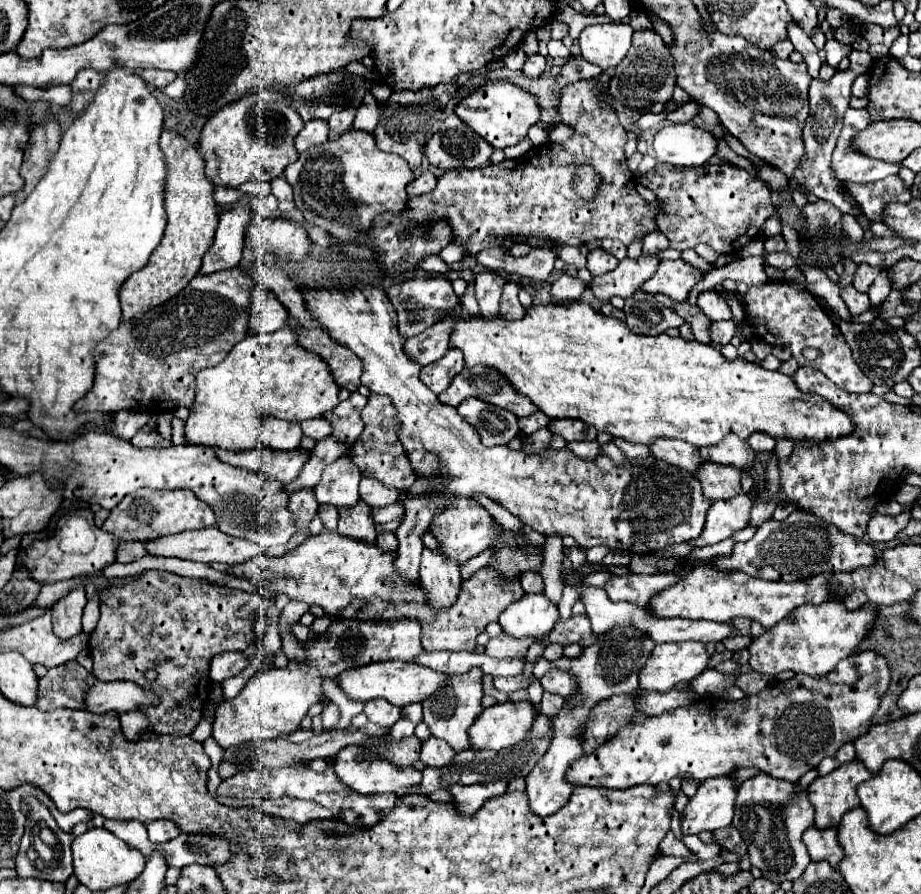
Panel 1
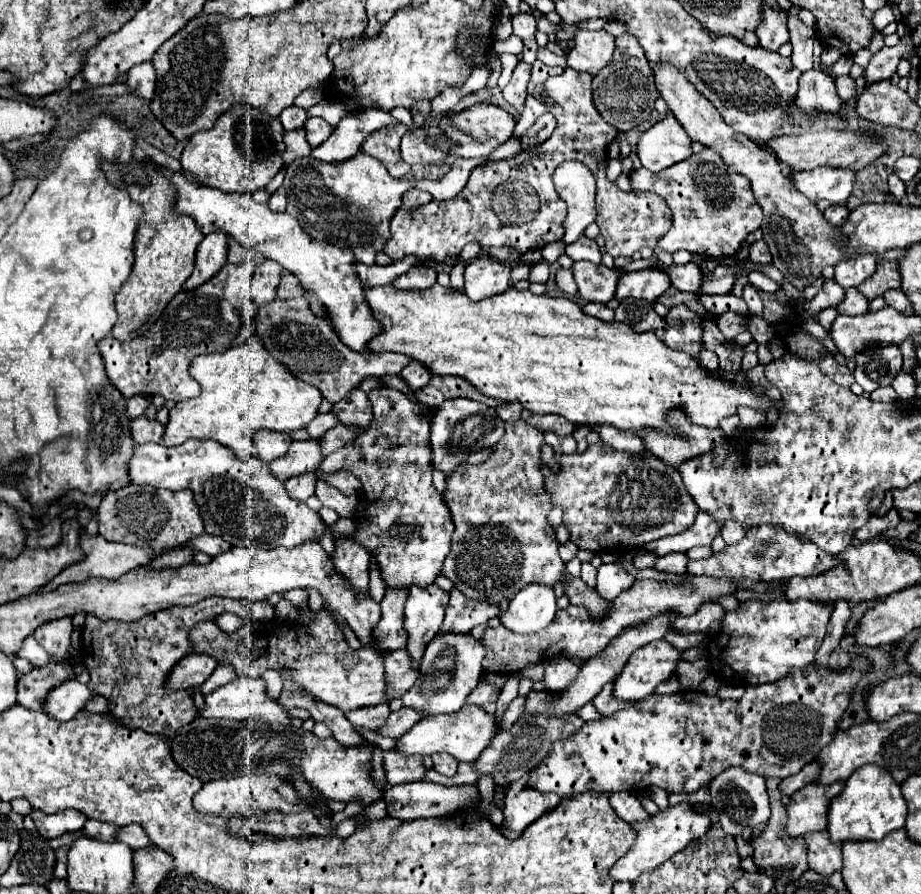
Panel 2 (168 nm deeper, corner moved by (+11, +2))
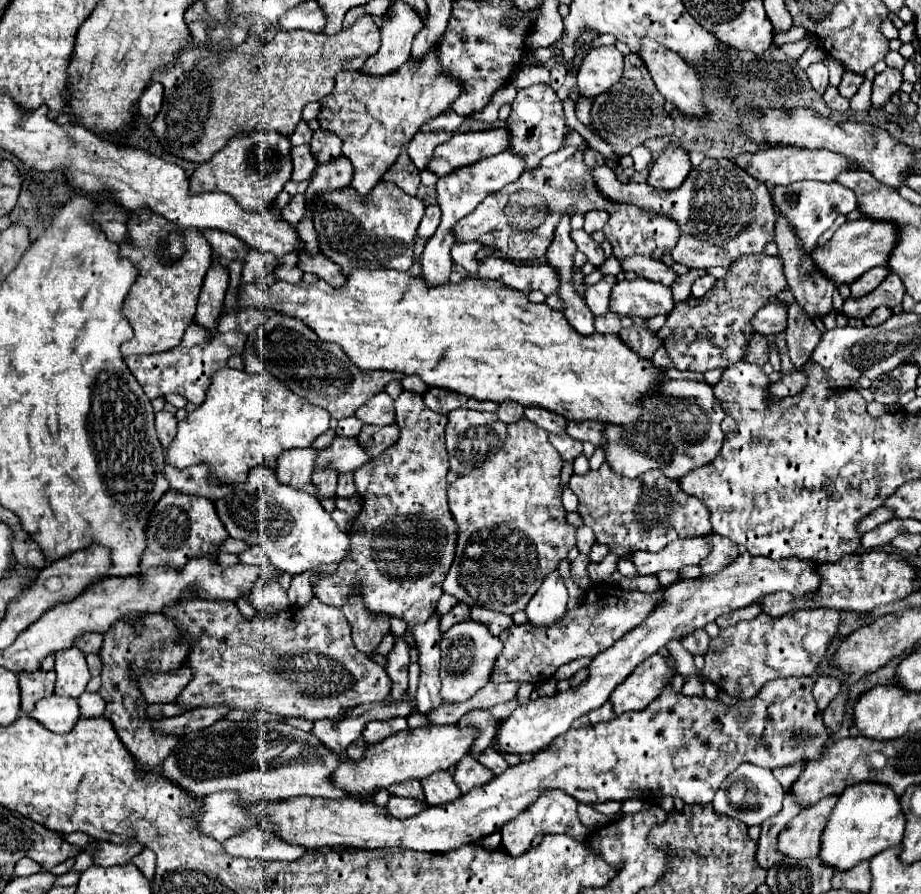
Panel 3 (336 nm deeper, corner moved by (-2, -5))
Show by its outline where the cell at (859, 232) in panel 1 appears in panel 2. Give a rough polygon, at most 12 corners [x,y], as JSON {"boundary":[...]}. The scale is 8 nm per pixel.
{"boundary":[[830,205],[822,211],[824,219],[838,227],[848,219],[846,205]]}

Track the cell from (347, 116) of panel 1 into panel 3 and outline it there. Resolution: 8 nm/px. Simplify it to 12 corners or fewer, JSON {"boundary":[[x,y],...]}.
{"boundary":[[315,130],[311,140],[317,162],[339,156],[341,142],[329,130]]}

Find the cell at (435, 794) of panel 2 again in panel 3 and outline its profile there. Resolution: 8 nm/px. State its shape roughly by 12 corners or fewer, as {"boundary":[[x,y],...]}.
{"boundary":[[391,796],[389,814],[399,820],[429,808],[417,798]]}

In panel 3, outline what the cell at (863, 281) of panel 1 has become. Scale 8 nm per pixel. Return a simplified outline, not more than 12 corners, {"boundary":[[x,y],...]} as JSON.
{"boundary":[[871,268],[851,284],[851,298],[875,290],[887,268]]}

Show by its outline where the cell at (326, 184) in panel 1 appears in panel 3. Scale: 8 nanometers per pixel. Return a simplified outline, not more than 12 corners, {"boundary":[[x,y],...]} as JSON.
{"boundary":[[379,182],[311,204],[343,270],[407,272],[425,200]]}

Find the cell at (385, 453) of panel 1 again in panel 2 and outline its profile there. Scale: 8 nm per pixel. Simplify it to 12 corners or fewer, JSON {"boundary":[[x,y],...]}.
{"boundary":[[390,387],[322,461],[362,483],[350,535],[386,587],[428,587],[450,551],[430,421]]}

